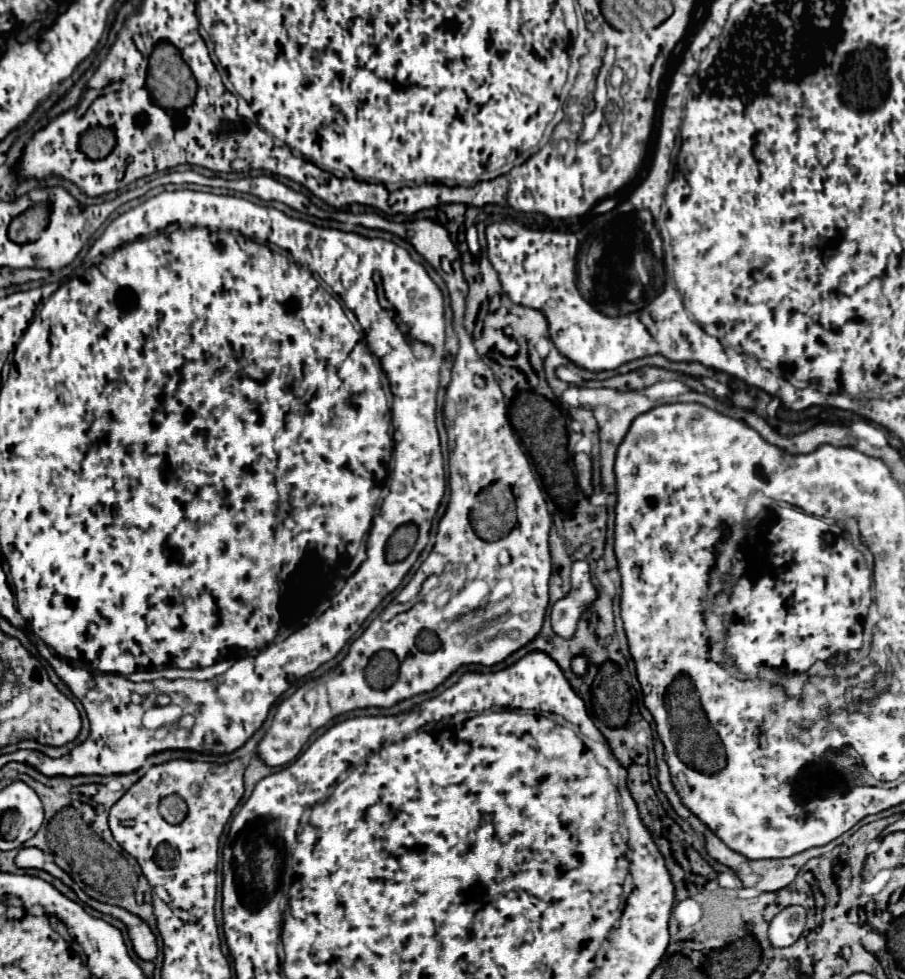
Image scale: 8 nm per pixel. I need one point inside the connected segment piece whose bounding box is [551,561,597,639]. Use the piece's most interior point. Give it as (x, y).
(565, 613)

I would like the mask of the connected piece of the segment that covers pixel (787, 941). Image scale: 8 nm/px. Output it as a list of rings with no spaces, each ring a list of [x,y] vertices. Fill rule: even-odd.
[[[799,905],[785,907],[769,925],[769,941],[773,947],[789,947],[793,945],[805,925],[805,909]]]

